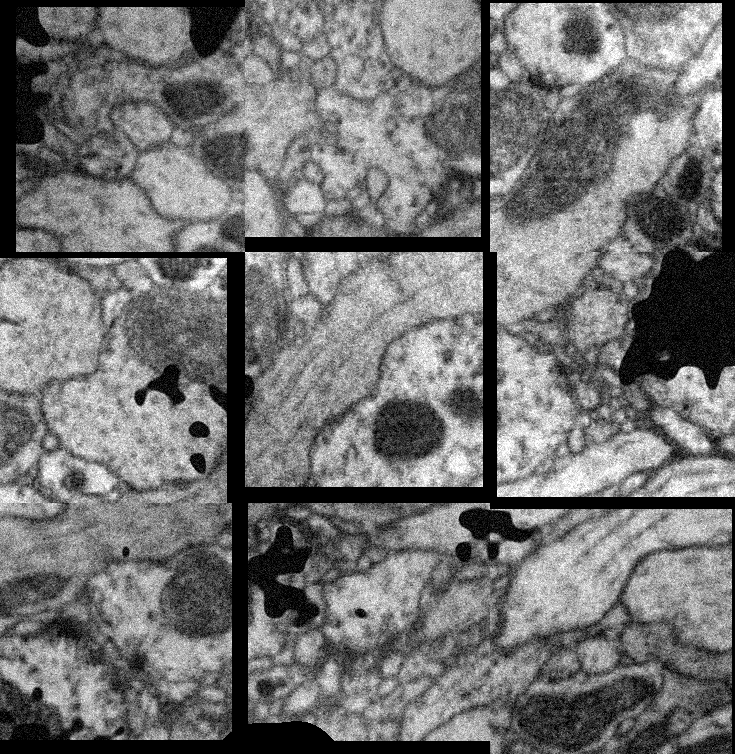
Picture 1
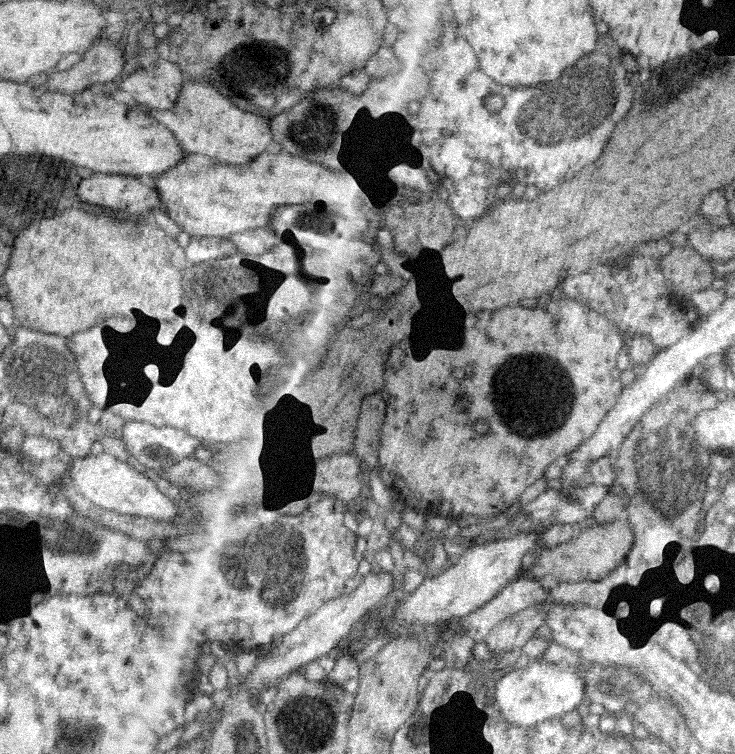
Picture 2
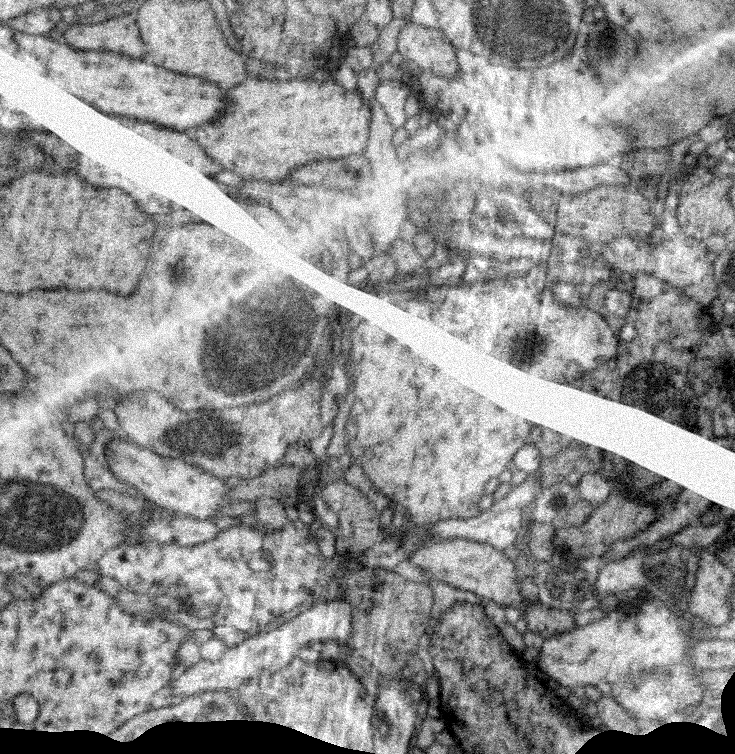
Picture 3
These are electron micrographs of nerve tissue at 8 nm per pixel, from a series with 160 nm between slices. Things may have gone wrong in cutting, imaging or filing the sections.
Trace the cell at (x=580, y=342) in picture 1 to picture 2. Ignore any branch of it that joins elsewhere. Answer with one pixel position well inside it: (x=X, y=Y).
(x=687, y=271)

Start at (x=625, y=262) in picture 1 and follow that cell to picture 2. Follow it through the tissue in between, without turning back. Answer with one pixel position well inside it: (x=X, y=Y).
(x=719, y=244)

